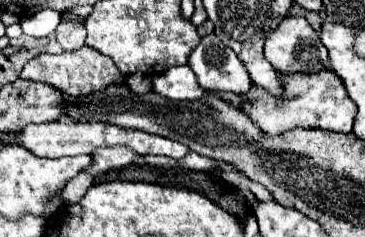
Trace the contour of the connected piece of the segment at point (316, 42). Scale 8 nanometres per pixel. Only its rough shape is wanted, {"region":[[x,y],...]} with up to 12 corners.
{"region":[[284,17],[264,57],[280,75],[326,69],[328,51],[304,17]]}

